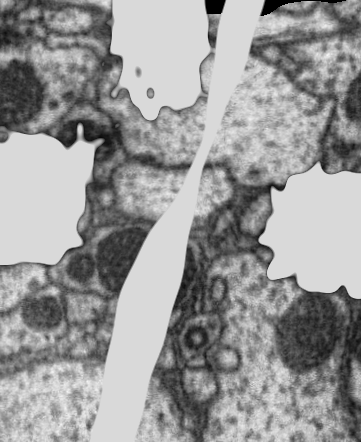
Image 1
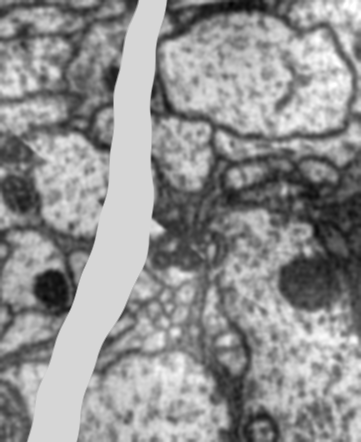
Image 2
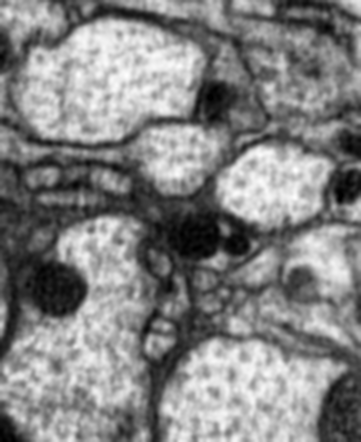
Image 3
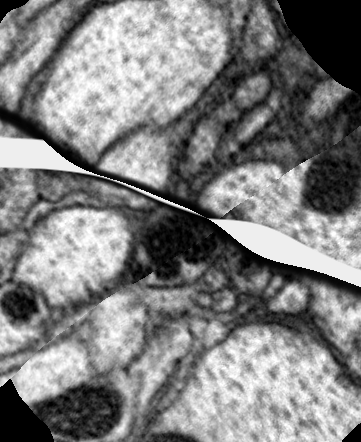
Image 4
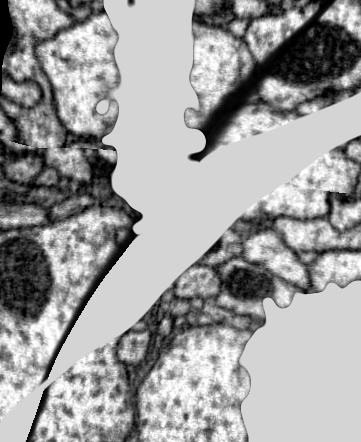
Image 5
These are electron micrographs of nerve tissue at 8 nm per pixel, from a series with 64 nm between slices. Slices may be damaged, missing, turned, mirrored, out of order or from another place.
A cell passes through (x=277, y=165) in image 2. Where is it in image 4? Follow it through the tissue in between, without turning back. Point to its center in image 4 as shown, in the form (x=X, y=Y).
(x=226, y=112)

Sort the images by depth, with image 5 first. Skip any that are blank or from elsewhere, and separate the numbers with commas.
5, 1, 4, 3, 2

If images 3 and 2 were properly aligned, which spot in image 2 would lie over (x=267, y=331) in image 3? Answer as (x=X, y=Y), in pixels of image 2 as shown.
(x=128, y=345)

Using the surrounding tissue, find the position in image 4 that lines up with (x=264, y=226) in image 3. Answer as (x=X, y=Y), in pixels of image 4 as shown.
(x=111, y=281)

